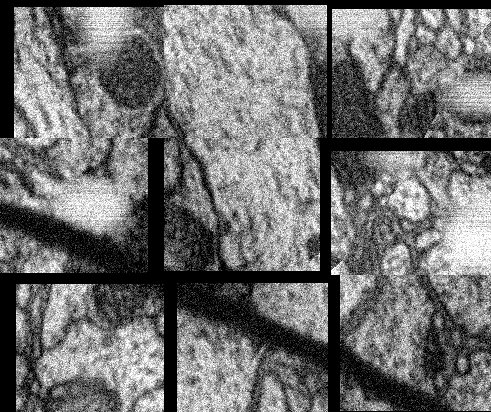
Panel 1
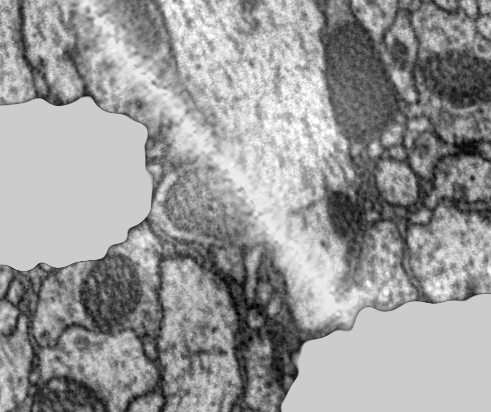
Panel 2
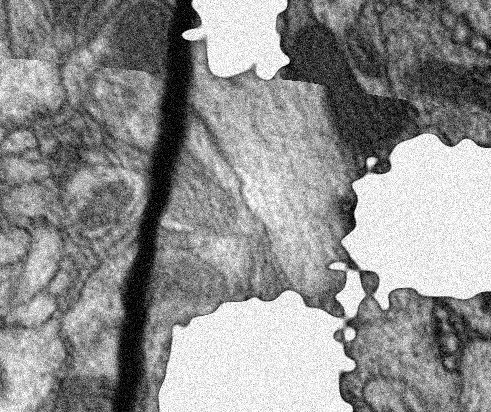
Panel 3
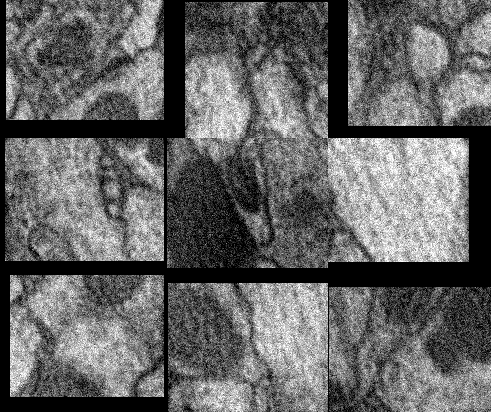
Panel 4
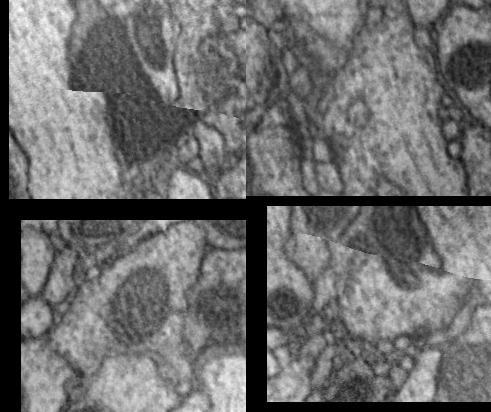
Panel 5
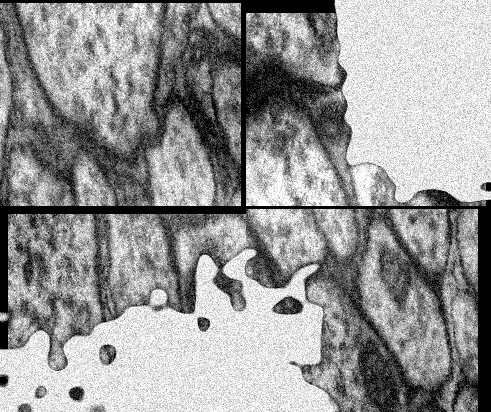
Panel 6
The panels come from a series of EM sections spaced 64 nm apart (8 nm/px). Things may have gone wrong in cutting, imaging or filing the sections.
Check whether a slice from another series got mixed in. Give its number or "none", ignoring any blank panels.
6

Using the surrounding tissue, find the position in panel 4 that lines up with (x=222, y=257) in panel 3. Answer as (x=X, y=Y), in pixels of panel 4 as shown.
(x=224, y=403)

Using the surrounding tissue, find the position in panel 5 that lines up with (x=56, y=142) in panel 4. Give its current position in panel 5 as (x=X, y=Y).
(x=397, y=82)

